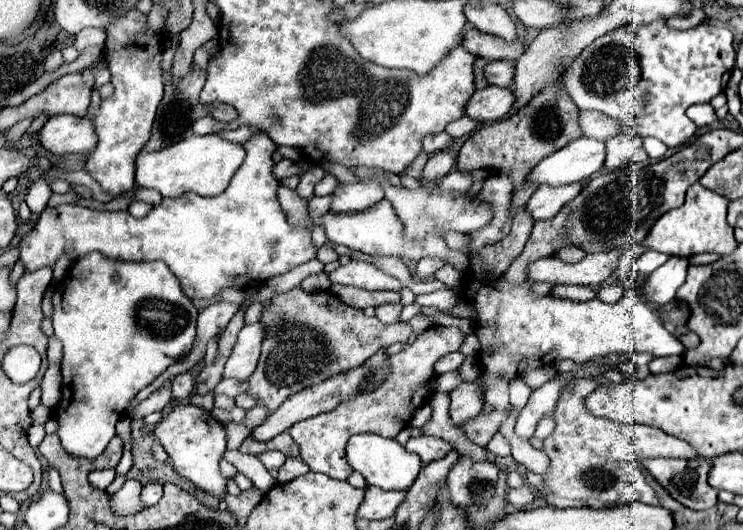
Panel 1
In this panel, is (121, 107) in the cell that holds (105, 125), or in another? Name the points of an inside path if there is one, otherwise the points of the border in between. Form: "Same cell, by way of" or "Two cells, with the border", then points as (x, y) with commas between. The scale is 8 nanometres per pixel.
Same cell, by way of (114, 114)

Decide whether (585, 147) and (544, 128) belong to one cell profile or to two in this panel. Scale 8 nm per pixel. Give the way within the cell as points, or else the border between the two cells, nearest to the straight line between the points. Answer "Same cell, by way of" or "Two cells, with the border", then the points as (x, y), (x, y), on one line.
Two cells, with the border (524, 179), (541, 160), (544, 160), (547, 156), (554, 154), (557, 150), (561, 150), (561, 148), (570, 144), (573, 140), (579, 139), (584, 135)

